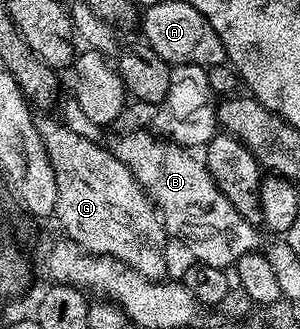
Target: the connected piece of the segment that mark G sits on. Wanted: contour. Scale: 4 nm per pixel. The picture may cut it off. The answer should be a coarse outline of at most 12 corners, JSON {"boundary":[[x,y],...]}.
{"boundary":[[37,118],[63,234],[163,280],[166,232],[130,169]]}

